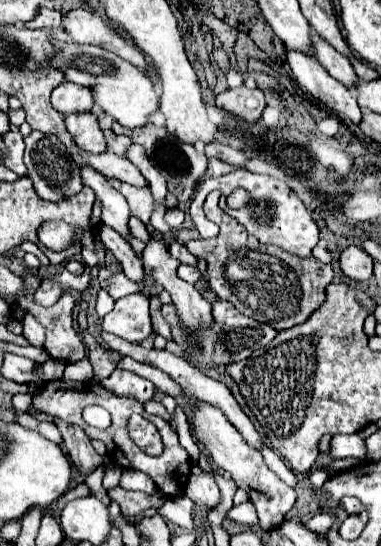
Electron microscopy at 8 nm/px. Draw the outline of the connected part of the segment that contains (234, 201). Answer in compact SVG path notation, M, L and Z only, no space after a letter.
M237 188L237 190L233 190L233 192L227 196L229 208L243 208L243 206L249 204L249 200L251 200L251 194L249 194L247 190L243 190L243 188Z

